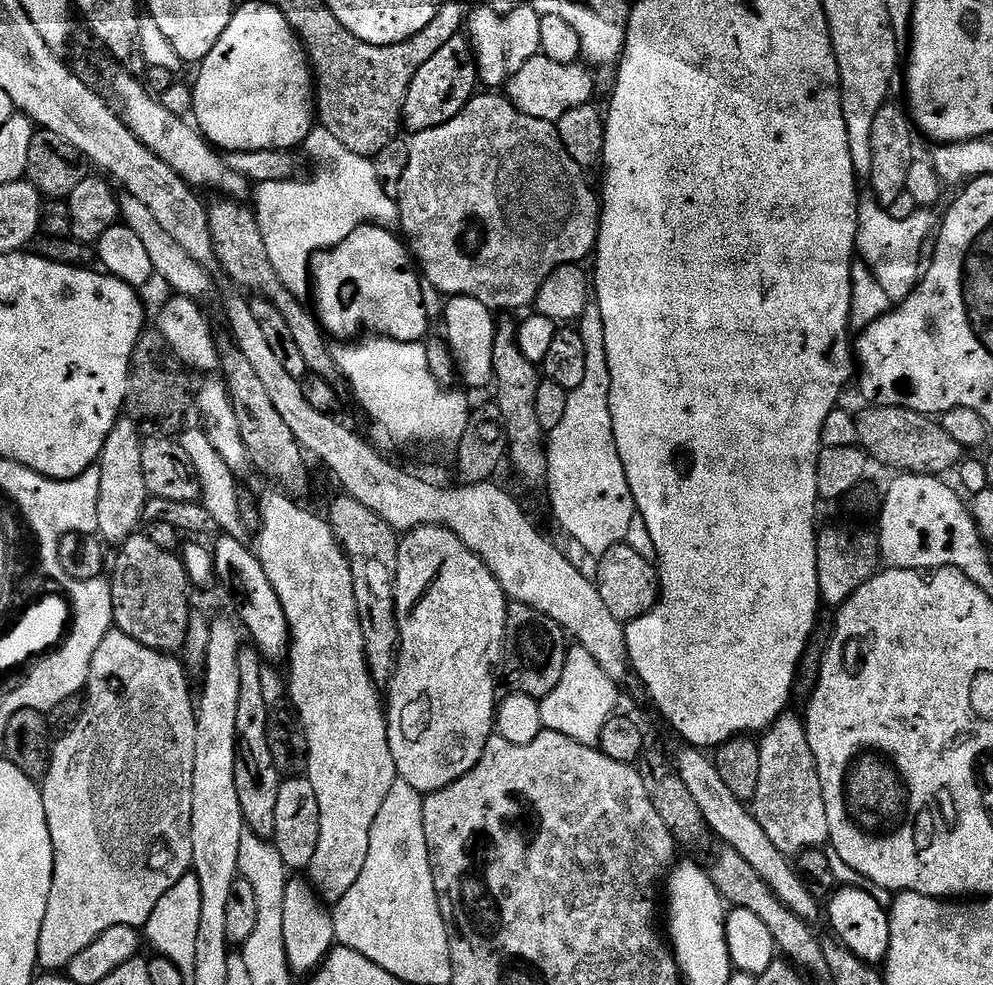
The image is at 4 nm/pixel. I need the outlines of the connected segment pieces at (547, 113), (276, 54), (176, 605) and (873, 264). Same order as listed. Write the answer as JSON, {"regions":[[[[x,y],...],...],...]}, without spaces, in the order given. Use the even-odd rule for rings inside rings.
{"regions":[[[[541,54],[530,58],[518,74],[508,79],[506,95],[522,114],[557,122],[567,111],[587,105],[592,100],[592,80],[587,71],[589,69],[583,63],[558,64]]],[[[275,3],[243,4],[233,11],[214,50],[210,50],[210,54],[206,54],[206,58],[198,65],[200,73],[196,76],[196,84],[191,85],[191,115],[194,117],[195,127],[214,149],[225,153],[299,149],[311,134],[318,116],[316,90],[308,55],[304,53],[304,46],[296,37],[290,22],[286,22]]],[[[144,532],[133,534],[117,552],[119,554],[114,566],[114,574],[110,577],[112,616],[117,631],[157,652],[176,654],[179,653],[178,650],[183,651],[187,645],[189,622],[192,617],[190,610],[192,587],[181,557],[160,550]]],[[[880,210],[880,213],[873,218],[872,224],[857,223],[856,226],[856,250],[859,259],[866,267],[872,271],[874,278],[878,282],[878,286],[882,286],[883,293],[889,302],[899,302],[905,300],[916,285],[920,283],[922,275],[922,264],[920,268],[920,251],[924,248],[924,243],[933,235],[934,229],[937,227],[937,217],[932,217],[933,213],[928,210],[917,210],[910,214],[910,218],[901,221],[894,221],[887,214],[887,211]]]]}

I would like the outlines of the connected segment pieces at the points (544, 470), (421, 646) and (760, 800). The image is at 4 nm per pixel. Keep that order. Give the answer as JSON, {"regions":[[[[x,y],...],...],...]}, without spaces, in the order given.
{"regions":[[[[504,318],[497,323],[494,338],[494,362],[492,363],[492,384],[496,388],[494,403],[502,414],[502,422],[506,426],[508,439],[507,463],[512,463],[516,476],[528,488],[536,488],[548,478],[548,449],[546,433],[538,426],[537,399],[538,386],[542,382],[542,372],[535,364],[531,364],[520,352],[516,344],[515,319]]],[[[433,526],[433,527],[430,527],[430,528],[416,528],[416,529],[415,529],[415,530],[414,530],[414,531],[412,531],[412,532],[410,532],[410,533],[407,533],[407,535],[405,535],[405,536],[404,536],[404,537],[403,537],[403,539],[401,539],[401,540],[400,540],[400,553],[399,553],[399,554],[398,554],[398,562],[397,562],[397,563],[396,563],[396,621],[397,621],[397,622],[398,622],[398,630],[399,630],[399,631],[400,631],[400,646],[399,646],[399,649],[398,649],[398,655],[397,655],[397,657],[396,657],[396,672],[395,672],[395,673],[394,673],[394,674],[393,674],[393,676],[392,676],[392,678],[391,678],[391,681],[390,681],[390,683],[389,683],[389,684],[388,684],[388,685],[387,685],[387,688],[386,688],[386,691],[388,691],[388,696],[387,696],[387,692],[386,692],[386,719],[387,719],[387,722],[388,722],[388,741],[389,741],[389,742],[390,742],[390,754],[391,754],[391,755],[392,755],[392,757],[393,757],[393,758],[394,758],[394,766],[395,766],[395,767],[396,767],[396,775],[397,775],[397,777],[399,777],[399,779],[402,779],[402,780],[404,780],[404,781],[405,781],[405,782],[407,782],[407,784],[409,784],[409,785],[410,785],[410,786],[414,786],[414,790],[418,790],[418,791],[419,791],[419,792],[420,792],[420,793],[421,793],[421,794],[433,794],[433,793],[435,793],[435,792],[441,792],[441,791],[443,791],[443,789],[444,789],[444,788],[449,788],[449,787],[451,787],[451,785],[452,785],[452,784],[453,784],[453,783],[455,783],[455,781],[456,781],[456,780],[461,780],[461,779],[463,779],[463,777],[464,777],[464,776],[465,776],[465,775],[467,775],[467,773],[468,773],[468,772],[470,772],[470,771],[472,771],[472,770],[474,770],[474,766],[475,766],[475,765],[476,765],[476,764],[477,764],[477,763],[478,763],[478,762],[479,762],[479,760],[480,760],[480,759],[481,759],[481,758],[482,758],[482,754],[483,754],[483,753],[484,753],[484,751],[485,751],[485,750],[486,750],[486,746],[487,746],[487,745],[488,745],[488,739],[489,739],[489,738],[491,738],[491,736],[492,736],[492,735],[493,735],[493,734],[494,734],[494,721],[495,721],[495,719],[496,719],[496,709],[497,709],[497,707],[498,707],[498,695],[497,695],[497,696],[496,696],[496,672],[497,672],[497,676],[498,676],[498,669],[499,669],[499,668],[500,668],[500,667],[501,667],[501,664],[502,664],[502,661],[503,661],[503,658],[504,658],[504,631],[505,631],[505,630],[506,630],[506,626],[507,626],[507,625],[508,625],[508,609],[509,609],[509,607],[510,607],[510,601],[509,601],[509,599],[508,599],[508,597],[507,597],[507,596],[505,596],[505,595],[504,595],[504,592],[503,592],[503,591],[502,591],[502,589],[501,589],[501,588],[500,588],[500,587],[499,587],[499,586],[498,586],[498,582],[497,582],[497,581],[496,581],[496,579],[495,579],[495,578],[494,578],[494,576],[493,576],[493,575],[492,575],[492,574],[490,574],[490,570],[489,570],[489,569],[488,569],[488,567],[487,567],[487,566],[485,566],[485,564],[483,564],[483,562],[481,562],[481,561],[480,561],[480,559],[478,559],[478,558],[477,558],[477,557],[476,557],[476,556],[475,556],[475,555],[474,555],[474,553],[473,553],[473,552],[472,552],[472,551],[470,551],[470,549],[469,549],[469,548],[467,548],[467,546],[466,546],[466,545],[465,545],[465,544],[464,544],[464,543],[462,543],[462,541],[460,541],[460,540],[459,540],[459,538],[458,538],[458,537],[456,537],[456,536],[455,536],[455,535],[454,535],[454,534],[453,534],[453,532],[452,532],[452,531],[450,531],[450,530],[449,530],[449,529],[448,529],[448,528],[442,528],[442,527],[439,527],[439,526]]],[[[790,712],[784,713],[763,733],[759,746],[761,773],[758,774],[758,789],[752,801],[753,816],[770,842],[789,858],[823,847],[829,841],[829,823],[821,779],[818,778],[803,719],[792,716]]]]}

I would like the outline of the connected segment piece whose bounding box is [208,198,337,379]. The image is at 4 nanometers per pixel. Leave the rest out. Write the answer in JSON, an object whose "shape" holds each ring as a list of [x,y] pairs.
{"shape":[[[220,198],[217,201],[214,206],[208,208],[208,225],[219,268],[221,267],[236,285],[246,290],[254,290],[255,295],[269,301],[282,314],[298,350],[301,351],[302,358],[305,359],[306,368],[313,377],[329,379],[334,376],[337,373],[335,357],[331,349],[325,347],[326,338],[323,329],[315,315],[309,309],[307,311],[301,305],[303,303],[299,297],[293,295],[278,278],[277,271],[270,264],[255,213],[249,207],[244,208],[246,206],[239,201],[227,198]]]}

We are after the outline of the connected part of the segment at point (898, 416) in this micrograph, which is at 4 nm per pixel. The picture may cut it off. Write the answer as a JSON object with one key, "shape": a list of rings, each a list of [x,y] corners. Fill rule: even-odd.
{"shape":[[[877,408],[865,416],[856,416],[858,426],[859,447],[873,461],[885,464],[888,468],[897,468],[900,474],[911,474],[914,476],[943,477],[943,472],[948,472],[957,467],[965,459],[965,449],[958,447],[941,430],[939,423],[925,418],[919,412],[911,412],[909,408]]]}

